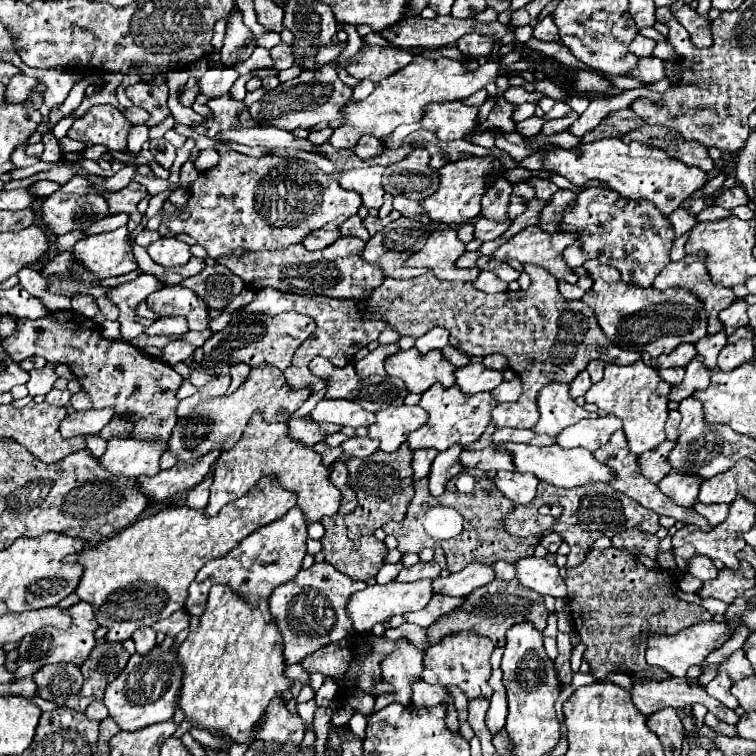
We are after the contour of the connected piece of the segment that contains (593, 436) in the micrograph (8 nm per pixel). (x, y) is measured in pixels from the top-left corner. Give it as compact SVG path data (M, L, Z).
M606 415L606 417L598 417L598 419L584 419L568 429L564 429L558 435L558 445L564 449L582 447L588 451L596 451L610 439L610 435L616 429L622 429L622 419L614 417L614 415Z

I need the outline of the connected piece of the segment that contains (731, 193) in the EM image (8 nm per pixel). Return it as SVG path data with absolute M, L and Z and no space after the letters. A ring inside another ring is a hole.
M732 187L732 189L724 189L712 203L722 205L724 209L734 209L738 205L748 205L748 195L742 187Z

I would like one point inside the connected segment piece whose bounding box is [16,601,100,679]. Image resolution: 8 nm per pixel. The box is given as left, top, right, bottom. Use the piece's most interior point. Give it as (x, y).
(47, 646)

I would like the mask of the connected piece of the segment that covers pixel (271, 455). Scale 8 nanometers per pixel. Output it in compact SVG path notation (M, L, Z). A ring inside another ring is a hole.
M256 411L250 417L240 441L232 449L224 451L216 461L206 515L218 515L226 503L246 495L246 491L250 491L264 475L276 475L284 489L296 491L298 507L304 511L306 521L320 521L324 515L338 513L342 495L330 483L330 471L322 465L322 457L312 447L306 447L290 437L286 423L266 423L262 413Z

